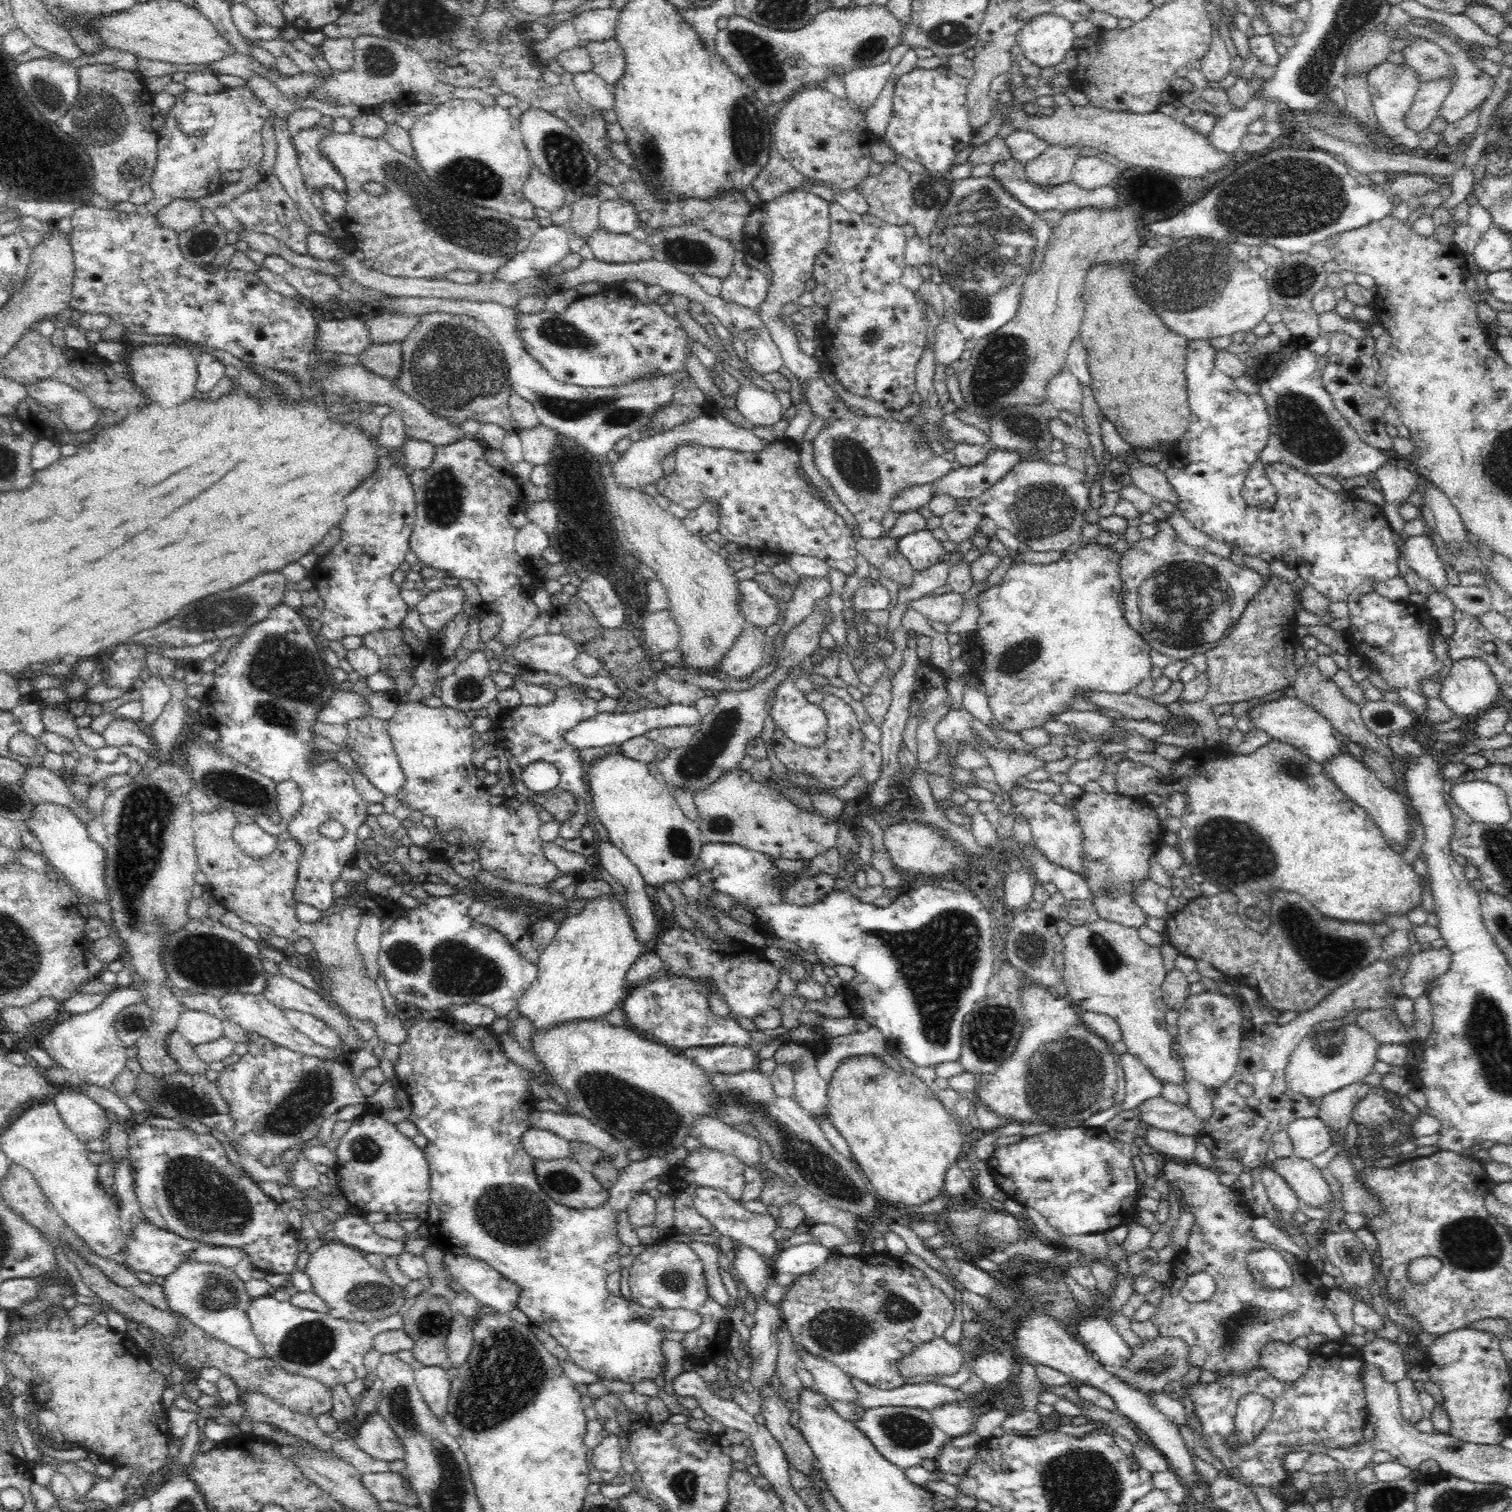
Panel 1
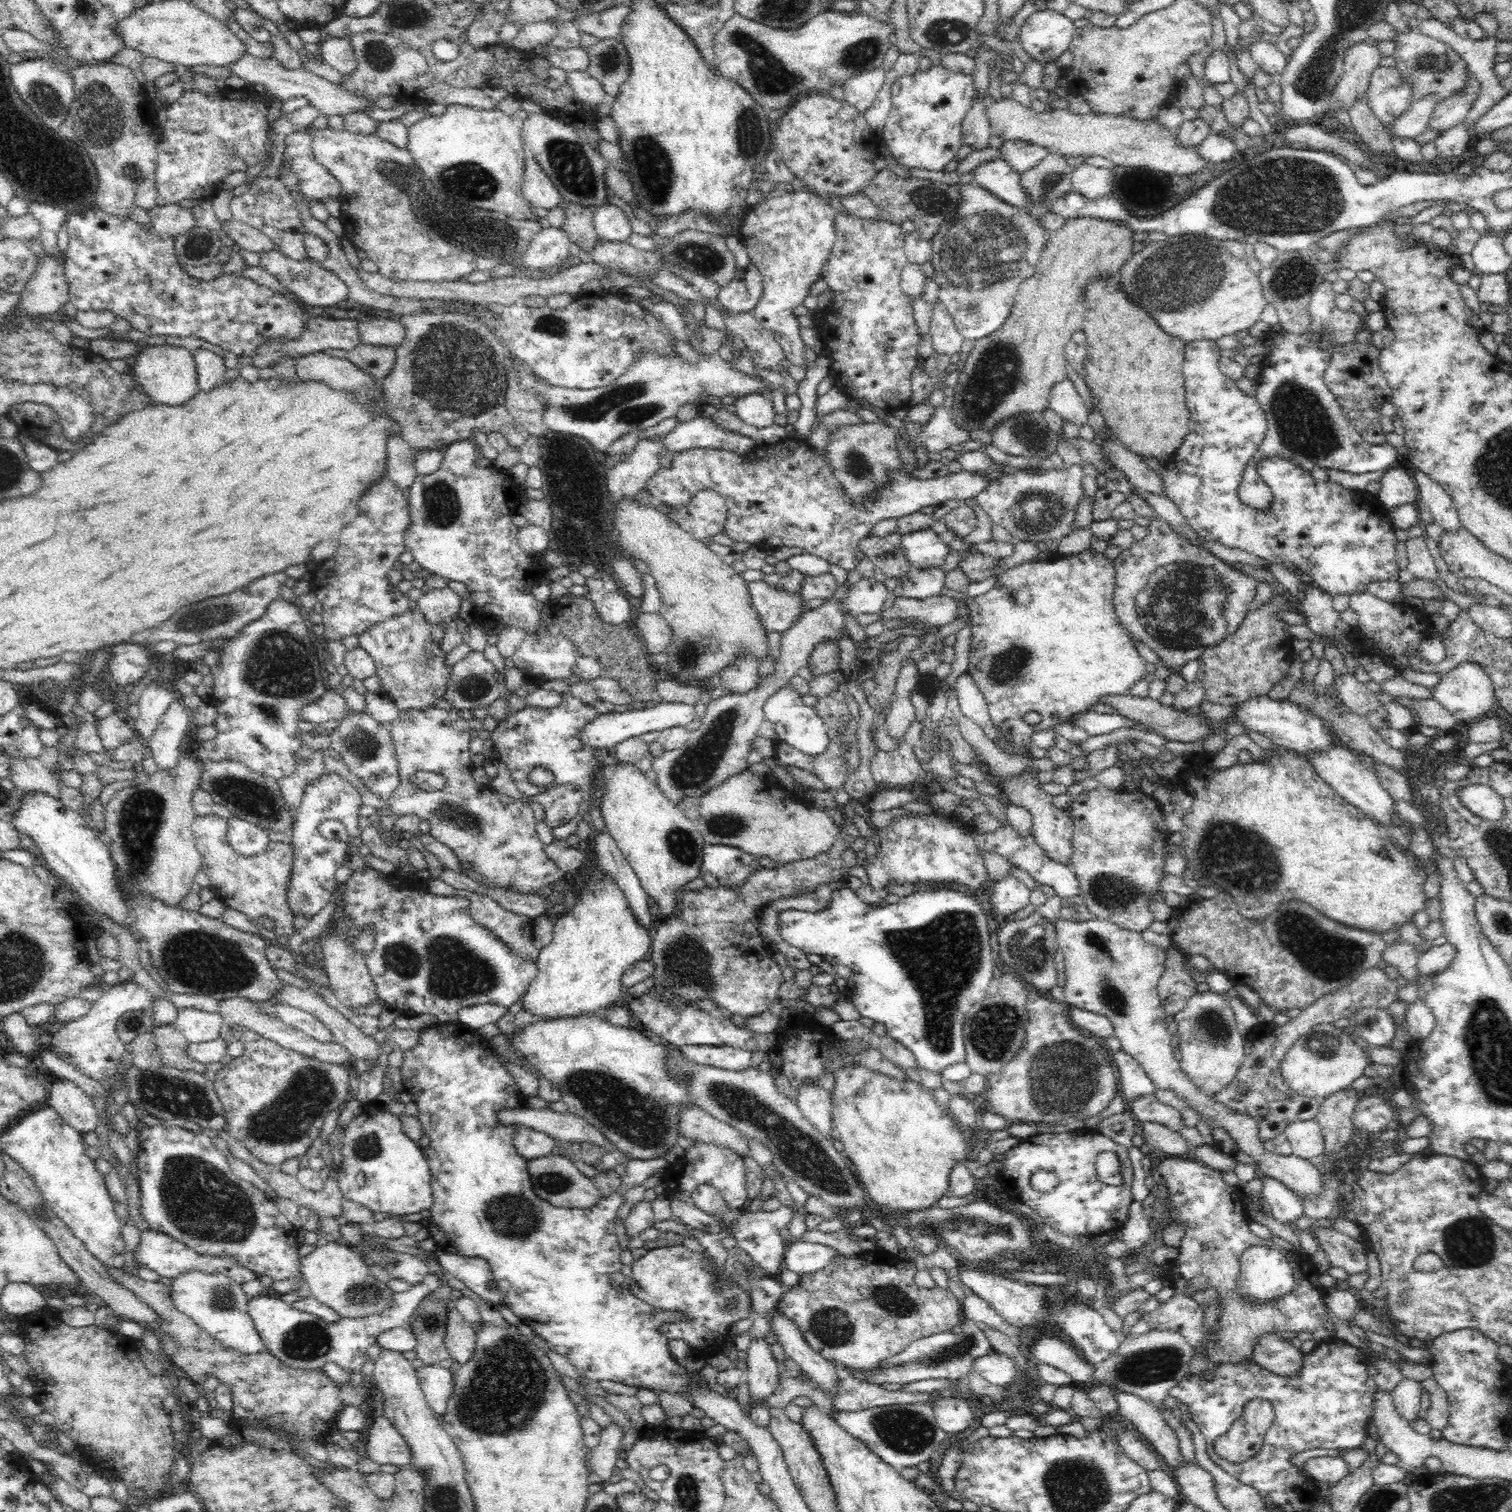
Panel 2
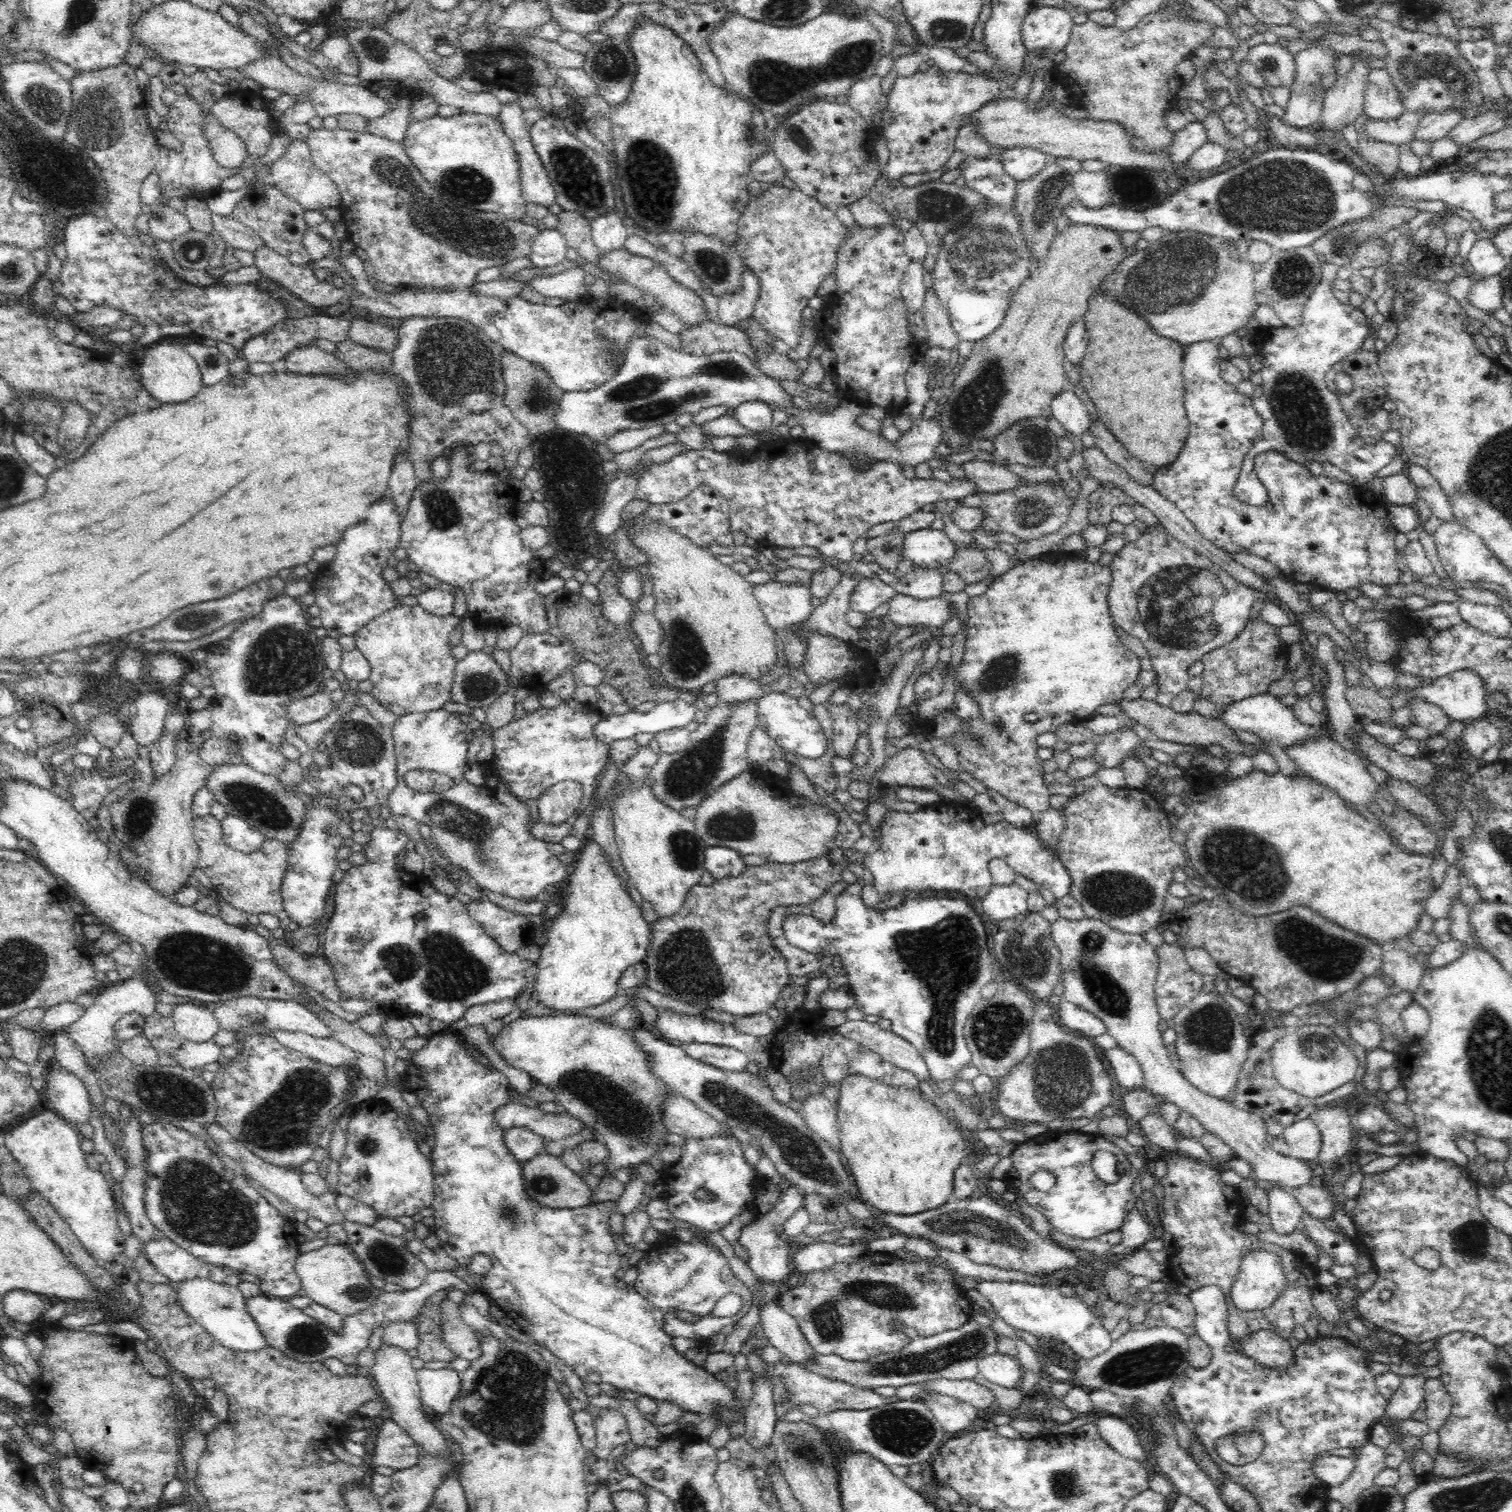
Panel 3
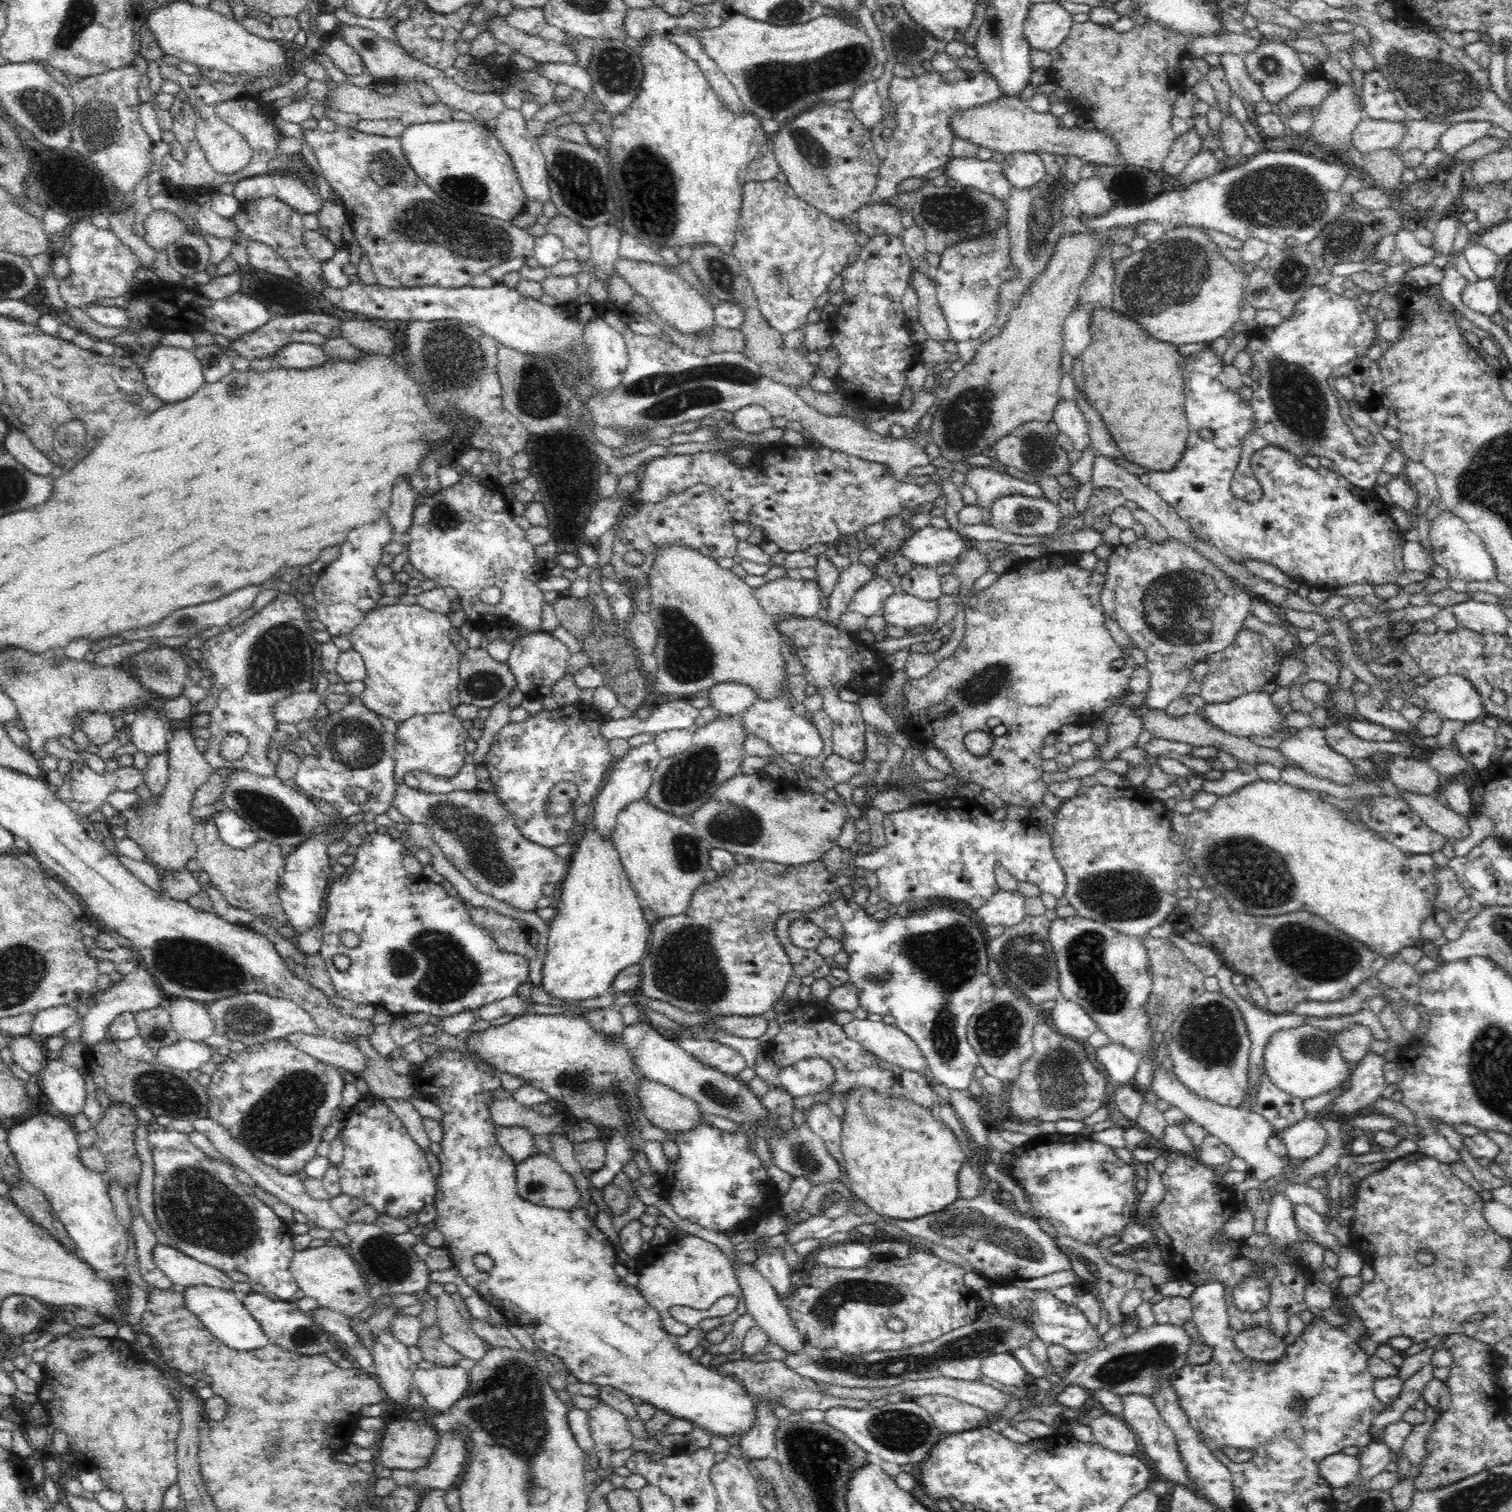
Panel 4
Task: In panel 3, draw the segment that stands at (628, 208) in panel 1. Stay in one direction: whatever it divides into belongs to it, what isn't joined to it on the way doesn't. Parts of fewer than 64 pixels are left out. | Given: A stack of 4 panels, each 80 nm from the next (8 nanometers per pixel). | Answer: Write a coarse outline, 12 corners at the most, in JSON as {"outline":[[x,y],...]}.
{"outline":[[616,210],[592,219],[598,256],[622,248],[631,234]]}

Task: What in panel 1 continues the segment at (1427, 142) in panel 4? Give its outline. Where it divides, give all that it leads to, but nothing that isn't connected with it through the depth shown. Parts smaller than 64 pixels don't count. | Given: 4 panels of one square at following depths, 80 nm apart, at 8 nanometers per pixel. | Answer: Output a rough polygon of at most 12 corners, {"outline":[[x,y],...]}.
{"outline":[[1426,26],[1402,29],[1438,44],[1456,70],[1455,85],[1436,114],[1448,123],[1476,110],[1496,77],[1478,69],[1444,33]]}

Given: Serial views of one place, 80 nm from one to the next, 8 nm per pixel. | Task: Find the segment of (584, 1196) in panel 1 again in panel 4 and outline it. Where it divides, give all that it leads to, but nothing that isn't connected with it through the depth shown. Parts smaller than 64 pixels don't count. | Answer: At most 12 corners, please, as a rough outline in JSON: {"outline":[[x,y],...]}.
{"outline":[[552,1154],[516,1163],[518,1195],[571,1210],[582,1196]]}

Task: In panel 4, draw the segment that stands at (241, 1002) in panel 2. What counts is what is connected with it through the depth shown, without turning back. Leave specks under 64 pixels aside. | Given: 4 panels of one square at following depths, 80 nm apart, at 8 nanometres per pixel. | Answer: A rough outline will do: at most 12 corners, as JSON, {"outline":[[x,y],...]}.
{"outline":[[326,1034],[285,1039],[324,1064],[363,1074],[364,1053]]}

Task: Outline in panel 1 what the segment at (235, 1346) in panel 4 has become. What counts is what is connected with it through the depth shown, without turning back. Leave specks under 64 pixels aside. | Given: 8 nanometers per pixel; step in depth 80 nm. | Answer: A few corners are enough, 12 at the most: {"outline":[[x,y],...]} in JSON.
{"outline":[[184,1261],[165,1277],[169,1310],[253,1358],[267,1356],[232,1269]]}

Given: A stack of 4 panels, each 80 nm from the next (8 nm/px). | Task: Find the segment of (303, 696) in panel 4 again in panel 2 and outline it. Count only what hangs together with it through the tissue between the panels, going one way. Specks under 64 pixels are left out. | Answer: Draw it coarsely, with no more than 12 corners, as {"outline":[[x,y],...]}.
{"outline":[[331,689],[302,706],[302,720],[341,721],[351,711],[346,698]]}

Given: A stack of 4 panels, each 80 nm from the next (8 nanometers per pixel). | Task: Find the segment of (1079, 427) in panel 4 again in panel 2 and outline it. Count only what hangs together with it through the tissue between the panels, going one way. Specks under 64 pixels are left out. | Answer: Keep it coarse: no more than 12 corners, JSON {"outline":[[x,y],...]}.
{"outline":[[1070,378],[1050,392],[1049,408],[1082,428],[1089,410]]}

